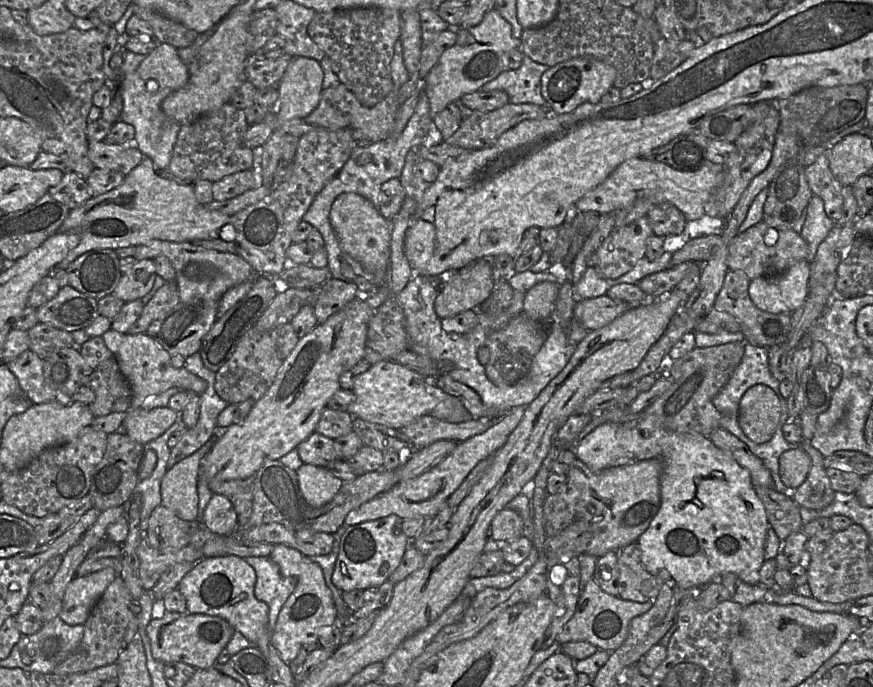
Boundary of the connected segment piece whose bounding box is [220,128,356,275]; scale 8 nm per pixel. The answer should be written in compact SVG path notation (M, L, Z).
M316 128L301 137L293 172L288 180L255 204L249 205L230 217L230 222L220 233L220 238L235 245L235 253L244 258L256 274L277 275L291 264L286 251L292 243L292 235L304 214L325 185L336 176L356 147L349 129L332 131Z

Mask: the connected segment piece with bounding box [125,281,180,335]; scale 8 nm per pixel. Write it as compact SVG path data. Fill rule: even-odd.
M175 281L162 285L144 305L138 320L125 332L128 335L145 333L149 325L172 310L179 303L179 294Z

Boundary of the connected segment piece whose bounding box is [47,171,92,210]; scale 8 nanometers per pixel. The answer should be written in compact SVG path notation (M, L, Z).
M74 171L64 173L60 183L50 187L47 193L70 210L79 208L92 197L86 180Z

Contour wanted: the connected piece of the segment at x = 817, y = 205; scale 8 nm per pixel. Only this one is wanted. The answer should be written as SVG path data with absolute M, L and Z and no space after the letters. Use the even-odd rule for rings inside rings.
M813 196L806 207L806 218L800 235L808 244L806 261L812 262L821 242L827 237L835 225L825 212L824 202L818 196Z

